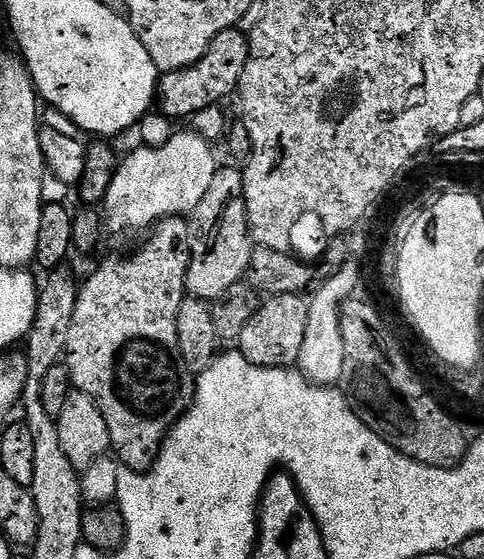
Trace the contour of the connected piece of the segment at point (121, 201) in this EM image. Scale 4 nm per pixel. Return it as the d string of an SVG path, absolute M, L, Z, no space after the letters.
M193 129L175 130L168 141L159 147L138 145L130 156L119 162L118 169L112 177L112 185L108 185L108 193L104 200L104 227L114 235L126 235L129 231L146 233L158 224L161 219L186 217L200 205L204 193L208 193L208 185L212 185L212 177L218 172L219 160L214 160L214 151L204 136Z

